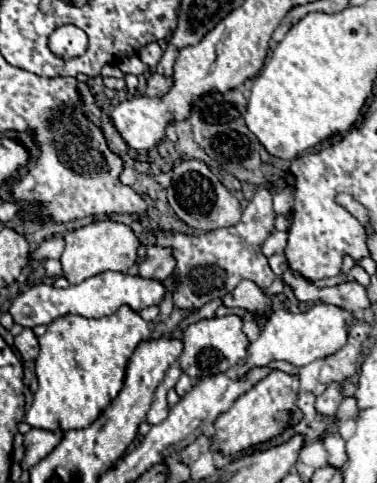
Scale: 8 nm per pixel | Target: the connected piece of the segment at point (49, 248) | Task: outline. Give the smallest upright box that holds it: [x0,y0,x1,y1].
[32,236,64,260]

